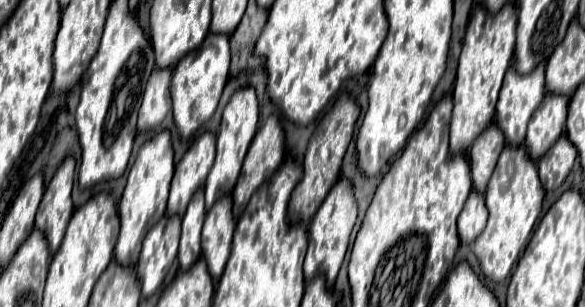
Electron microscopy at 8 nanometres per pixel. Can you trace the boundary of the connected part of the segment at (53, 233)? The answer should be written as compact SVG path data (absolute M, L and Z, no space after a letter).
M65 158L65 162L59 166L53 180L49 182L35 218L35 228L45 234L51 256L57 252L65 236L69 218L73 214L73 200L71 200L73 176L75 176L75 160Z

